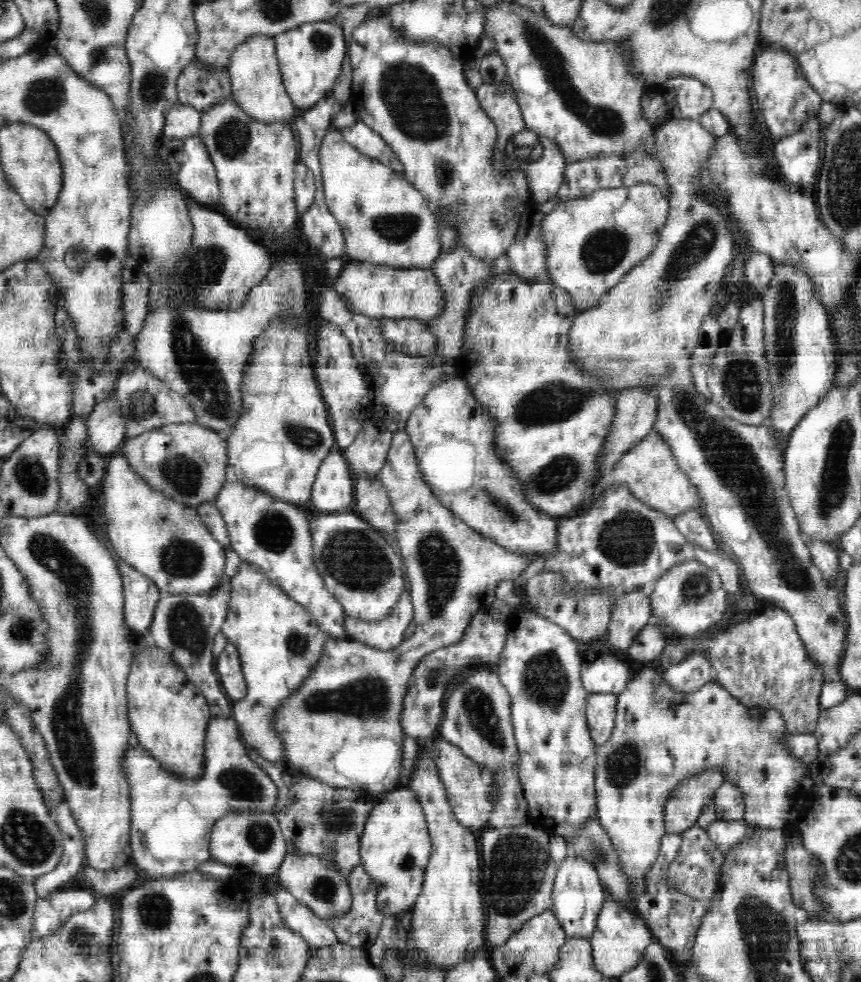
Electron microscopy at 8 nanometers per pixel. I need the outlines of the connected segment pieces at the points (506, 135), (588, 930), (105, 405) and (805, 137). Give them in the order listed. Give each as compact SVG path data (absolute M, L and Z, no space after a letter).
M508 82L500 84L483 83L476 96L486 114L497 126L498 151L511 149L510 138L522 132L525 122L515 93Z
M573 853L568 854L562 862L558 863L552 896L553 903L550 910L558 919L567 938L592 938L607 898L608 895L600 883L597 870L592 864L583 858L576 858Z
M108 397L100 402L88 416L88 442L89 450L100 456L114 454L120 450L124 441L125 424L122 422L121 412L116 397Z
M810 116L800 132L776 139L772 147L786 183L797 188L814 184L818 164L820 164L820 145L823 127L817 116Z

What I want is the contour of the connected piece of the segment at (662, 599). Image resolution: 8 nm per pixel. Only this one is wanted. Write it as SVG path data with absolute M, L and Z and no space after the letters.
M684 561L668 569L656 580L649 603L652 618L663 620L679 636L706 634L724 618L731 606L719 574L698 561Z

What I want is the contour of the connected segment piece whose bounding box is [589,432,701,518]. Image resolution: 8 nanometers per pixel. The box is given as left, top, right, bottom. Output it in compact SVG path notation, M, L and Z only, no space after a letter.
M654 432L647 435L636 447L625 452L609 474L600 477L592 488L589 502L597 499L610 486L627 486L638 500L666 513L670 518L690 509L699 510L701 507L698 489L678 467L670 446Z

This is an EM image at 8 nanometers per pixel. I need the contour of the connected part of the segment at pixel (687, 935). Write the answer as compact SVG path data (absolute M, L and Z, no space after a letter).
M665 832L662 837L660 854L657 861L648 869L645 874L644 894L636 900L636 912L646 922L654 939L672 953L672 956L678 960L690 962L692 958L692 948L694 946L695 936L700 926L702 918L708 912L708 905L698 899L686 897L678 893L676 888L670 888L669 882L666 882L665 875L671 862L677 857L681 848L681 833Z

